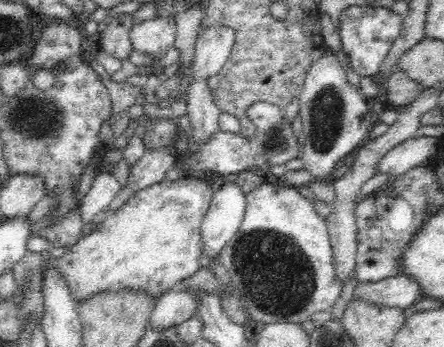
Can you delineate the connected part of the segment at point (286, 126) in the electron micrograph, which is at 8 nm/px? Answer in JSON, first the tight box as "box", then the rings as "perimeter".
{"box":[178,102,300,175],"perimeter":[[[262,102],[256,114],[257,131],[253,137],[245,137],[242,134],[234,134],[228,131],[218,130],[212,132],[212,136],[204,142],[197,142],[192,136],[192,127],[189,116],[184,114],[178,119],[179,127],[187,138],[187,150],[182,153],[182,169],[189,174],[195,171],[204,173],[218,173],[219,175],[238,175],[243,170],[262,168],[267,171],[270,165],[284,164],[292,158],[296,158],[300,152],[300,146],[296,143],[296,136],[290,127],[290,123],[284,119],[279,106]]]}

